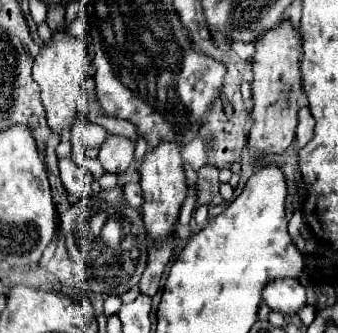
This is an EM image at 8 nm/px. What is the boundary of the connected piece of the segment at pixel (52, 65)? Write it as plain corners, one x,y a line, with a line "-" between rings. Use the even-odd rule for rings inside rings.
57,33
53,35
53,41
41,49
41,53
35,57
33,63
33,79
41,87
41,99
47,113
47,123
53,133
71,133
77,113
81,111
79,99
83,91
83,83
87,77
87,51
85,43
81,39
71,37
69,33

